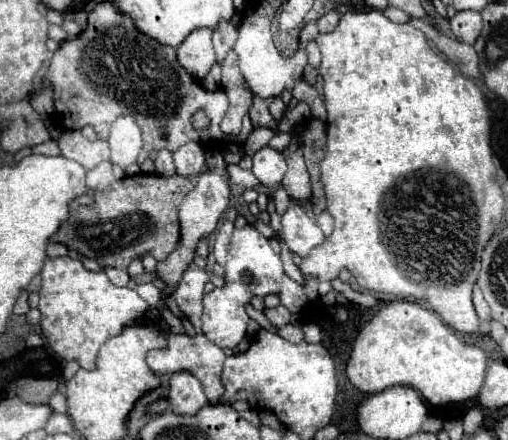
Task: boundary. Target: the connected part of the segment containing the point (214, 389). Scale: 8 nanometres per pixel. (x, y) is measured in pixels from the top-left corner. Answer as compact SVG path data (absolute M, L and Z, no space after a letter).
M168 333L166 335L166 347L162 349L152 349L148 355L146 355L146 363L148 367L154 371L154 373L176 373L176 371L190 371L194 373L202 385L204 385L204 391L206 391L206 397L212 405L218 405L220 403L220 397L224 393L224 387L220 383L220 373L222 373L222 365L224 365L224 351L214 345L204 333L196 333L194 337L182 333L182 335L176 335L176 333Z

